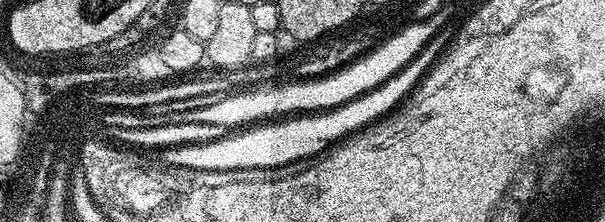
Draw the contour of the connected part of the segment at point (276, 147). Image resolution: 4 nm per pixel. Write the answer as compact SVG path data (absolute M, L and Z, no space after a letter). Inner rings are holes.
M437 35L432 38L430 43L426 43L426 47L422 47L422 51L418 51L418 55L414 55L406 63L406 67L402 67L390 80L372 89L369 93L364 94L360 98L357 109L352 109L352 113L348 113L348 109L344 109L344 113L332 113L332 117L324 117L324 134L321 137L316 134L316 121L292 121L292 125L276 125L276 129L256 129L256 133L238 133L237 131L228 131L224 137L216 138L210 142L198 142L193 145L178 145L174 147L153 148L150 156L154 162L172 167L182 167L199 171L238 171L239 169L265 169L266 167L278 167L279 165L296 165L300 163L303 157L311 158L313 155L320 155L326 149L325 143L336 143L348 136L349 133L389 114L397 105L401 104L411 94L424 79L424 74L440 60L445 52L445 38Z

